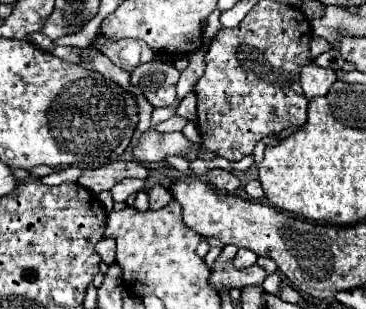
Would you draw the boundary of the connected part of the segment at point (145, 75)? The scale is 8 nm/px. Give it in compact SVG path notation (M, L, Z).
M148 62L132 72L132 84L142 90L152 106L170 106L176 100L180 72L172 64Z

